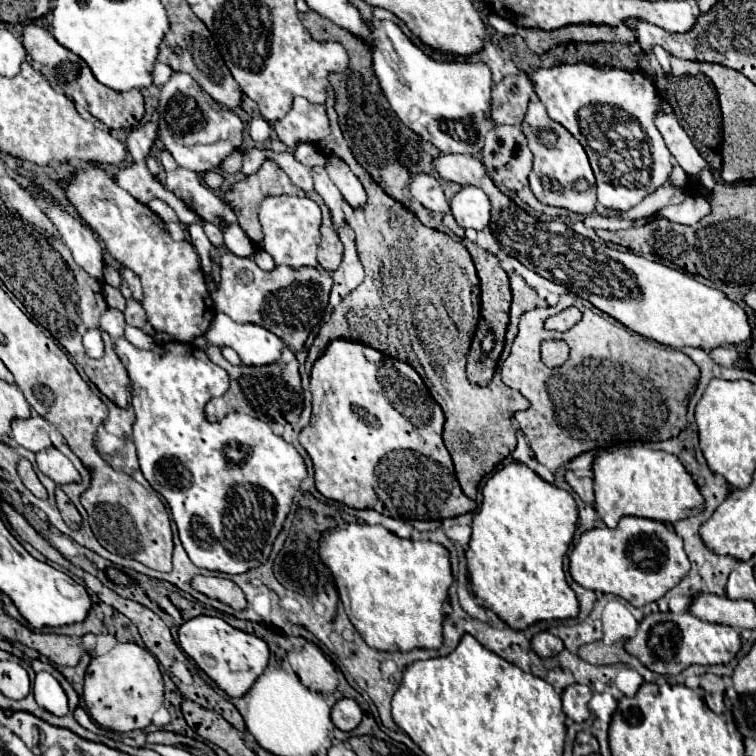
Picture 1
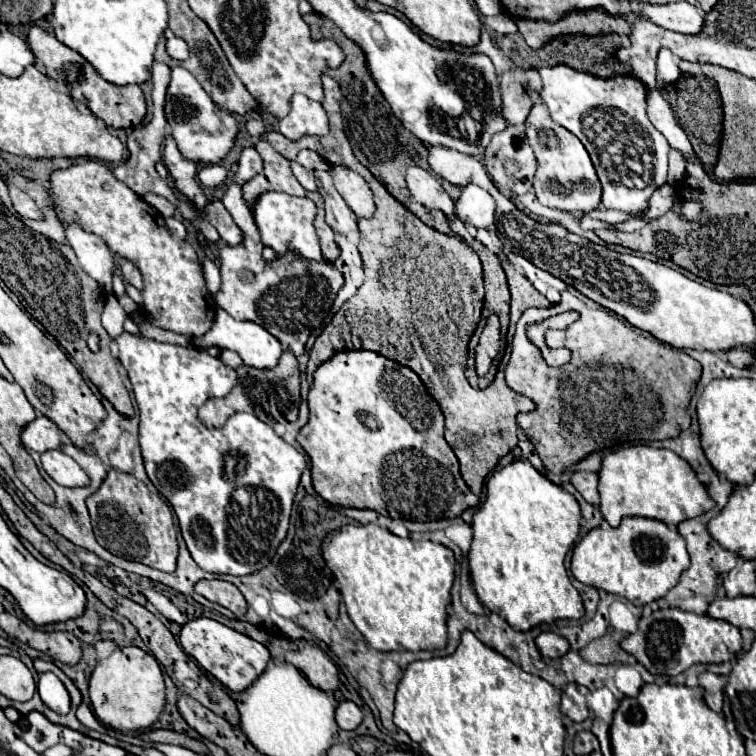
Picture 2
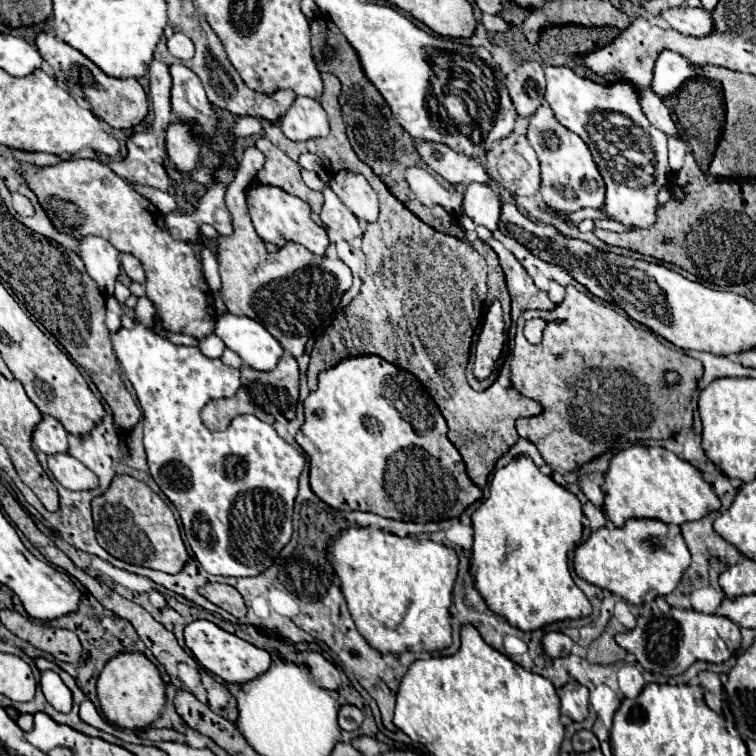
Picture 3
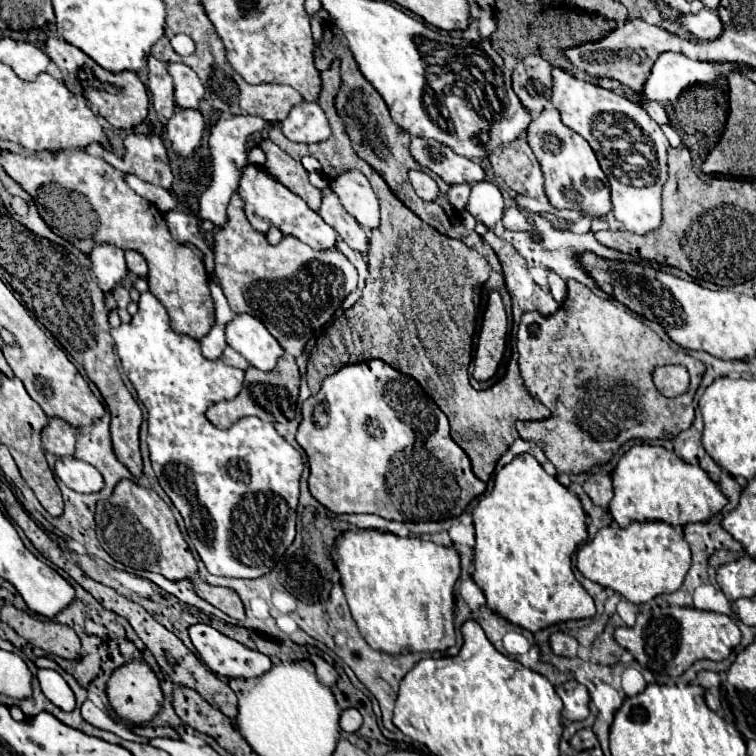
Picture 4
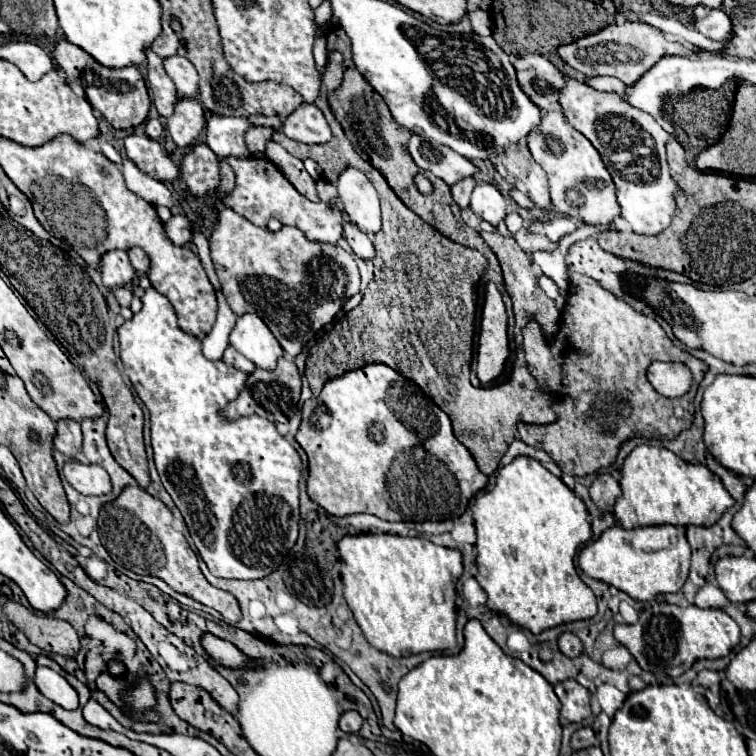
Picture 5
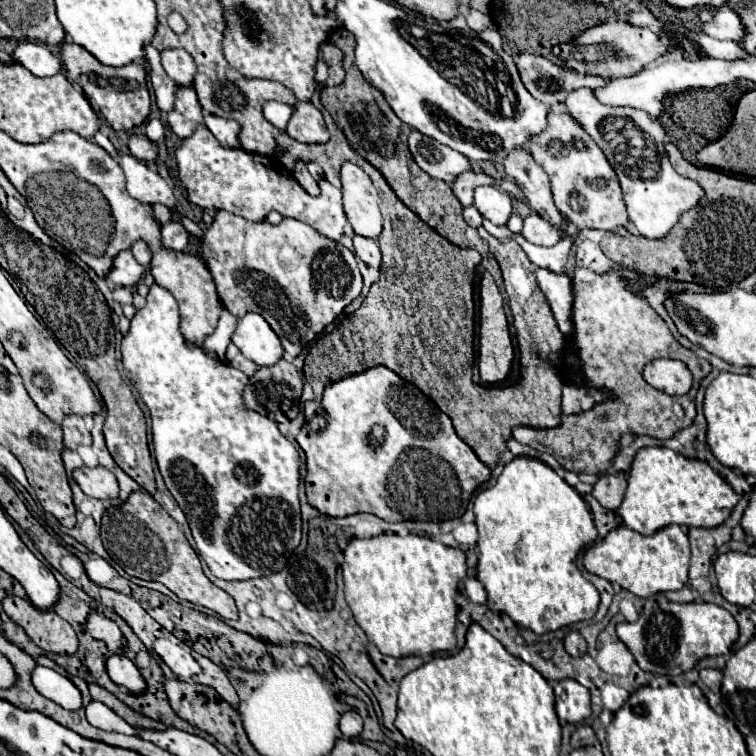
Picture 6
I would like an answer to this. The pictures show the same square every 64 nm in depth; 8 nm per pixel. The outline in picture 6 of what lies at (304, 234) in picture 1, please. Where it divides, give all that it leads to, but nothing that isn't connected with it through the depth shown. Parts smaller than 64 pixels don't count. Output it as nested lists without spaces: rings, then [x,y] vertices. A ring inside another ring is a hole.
[[[200,124],[188,140],[180,140],[180,146],[176,148],[176,164],[190,202],[206,210],[226,210],[254,222],[264,220],[270,210],[278,210],[282,216],[298,218],[332,240],[340,240],[348,224],[342,210],[342,194],[328,180],[320,182],[320,196],[310,196],[300,184],[296,184],[296,178],[284,164],[280,164],[280,160],[246,152],[242,148],[224,148],[204,124]]]

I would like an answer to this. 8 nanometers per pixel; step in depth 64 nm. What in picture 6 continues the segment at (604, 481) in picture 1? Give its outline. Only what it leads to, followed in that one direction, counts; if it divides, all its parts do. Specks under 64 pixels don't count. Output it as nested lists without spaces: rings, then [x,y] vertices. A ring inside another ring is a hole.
[[[642,448],[630,468],[628,476],[628,490],[618,508],[618,516],[622,516],[624,524],[644,536],[652,536],[660,528],[668,524],[682,524],[682,526],[698,526],[698,528],[714,528],[720,526],[732,514],[732,508],[738,504],[742,494],[738,494],[706,460],[686,458],[670,448]]]

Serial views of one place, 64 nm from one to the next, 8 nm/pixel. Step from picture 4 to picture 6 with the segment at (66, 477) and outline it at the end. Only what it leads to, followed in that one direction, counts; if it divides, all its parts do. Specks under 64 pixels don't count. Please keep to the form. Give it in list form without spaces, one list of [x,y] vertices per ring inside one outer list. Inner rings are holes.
[[[84,466],[74,472],[74,478],[80,484],[80,488],[84,490],[84,494],[90,498],[106,500],[106,498],[118,498],[118,494],[120,494],[116,476],[102,466],[98,466],[98,468]]]

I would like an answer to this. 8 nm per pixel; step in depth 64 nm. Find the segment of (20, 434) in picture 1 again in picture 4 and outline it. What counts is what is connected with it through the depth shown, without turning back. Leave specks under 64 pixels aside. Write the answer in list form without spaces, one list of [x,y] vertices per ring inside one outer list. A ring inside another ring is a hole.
[[[52,418],[42,430],[44,450],[56,456],[74,456],[76,452],[76,428],[72,428],[62,418]]]

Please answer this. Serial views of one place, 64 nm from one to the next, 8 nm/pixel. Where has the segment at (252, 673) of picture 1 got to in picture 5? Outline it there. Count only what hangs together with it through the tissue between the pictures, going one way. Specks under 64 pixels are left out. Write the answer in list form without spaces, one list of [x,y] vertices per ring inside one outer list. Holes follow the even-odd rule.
[[[204,634],[202,636],[202,646],[204,650],[222,666],[230,666],[230,668],[252,668],[252,666],[260,666],[262,662],[252,662],[248,660],[234,644],[224,642],[212,634]]]

